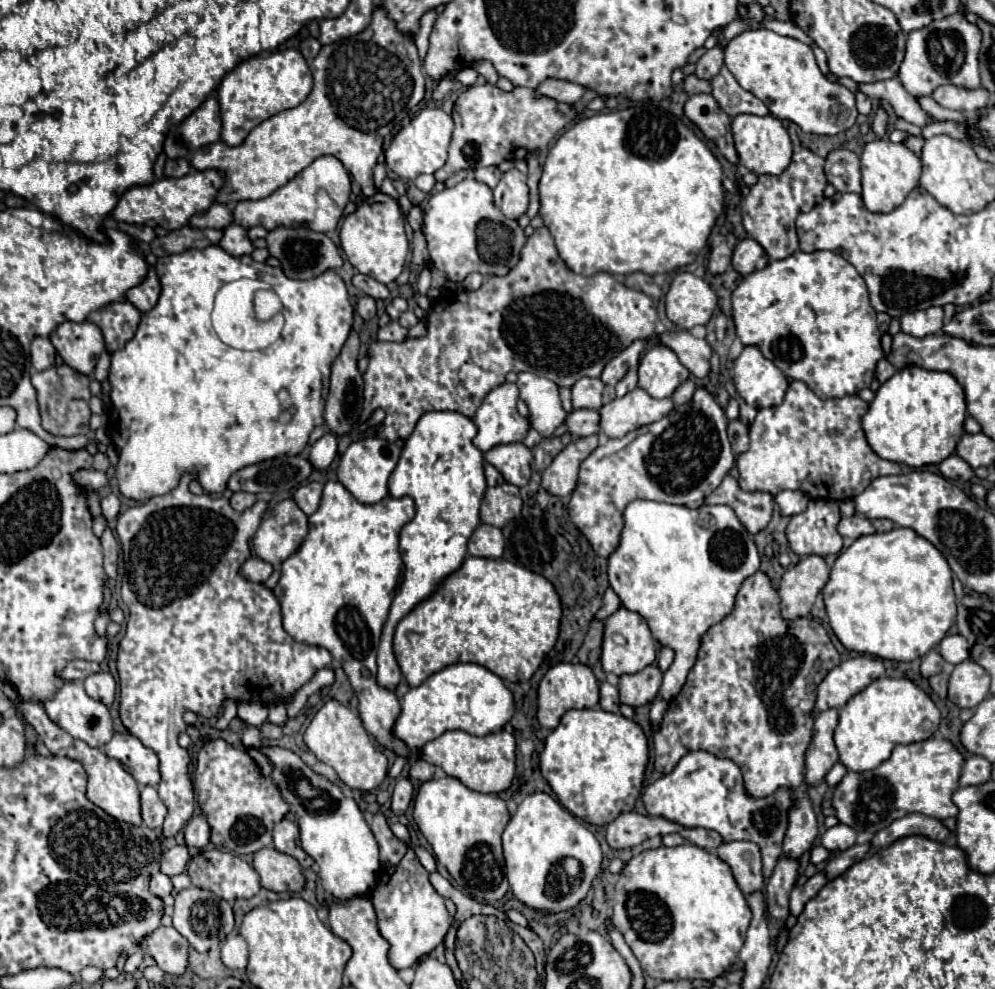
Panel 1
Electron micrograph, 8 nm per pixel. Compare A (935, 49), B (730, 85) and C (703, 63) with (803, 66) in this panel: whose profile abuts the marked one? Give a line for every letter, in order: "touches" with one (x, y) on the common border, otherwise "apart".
A: apart
B: touches (746, 89)
C: touches (723, 55)

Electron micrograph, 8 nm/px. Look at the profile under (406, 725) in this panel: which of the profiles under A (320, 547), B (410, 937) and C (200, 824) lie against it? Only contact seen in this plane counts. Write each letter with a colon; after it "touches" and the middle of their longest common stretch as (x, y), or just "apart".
A: touches (394, 726)
B: apart
C: apart

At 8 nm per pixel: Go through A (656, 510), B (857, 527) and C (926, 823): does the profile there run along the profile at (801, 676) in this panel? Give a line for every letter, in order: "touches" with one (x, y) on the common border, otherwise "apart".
A: touches (726, 616)
B: apart
C: apart

